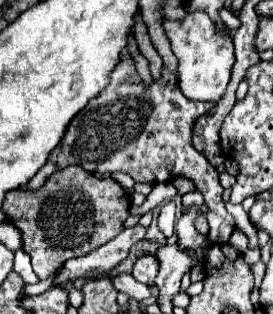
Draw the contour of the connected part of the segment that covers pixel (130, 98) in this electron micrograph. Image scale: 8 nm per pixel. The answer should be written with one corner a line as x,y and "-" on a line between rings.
127,56
125,60
121,60
115,70
109,76
109,84
107,88
95,96
95,100
91,100
67,126
65,136
61,138
61,144
55,146
55,150
49,154
49,160
43,164
43,168
31,178
29,186
21,186
23,190
39,190
45,180
57,172
63,170
71,164
79,164
81,168
85,168
87,172
95,172
95,174
105,174
105,172
125,172
129,174
135,182
147,182
147,184
159,184
159,182
169,182
175,176
187,176
195,182
197,190
205,196
207,208
211,214
207,214
209,220
209,238
213,242
227,242
229,236
235,230
235,220
233,216
225,210
225,202
221,200
223,194
223,186
219,184
219,172
191,146
191,126
195,122
197,116
209,112
215,104
203,104
203,102
193,102
187,100
179,88
177,88
177,74
163,70
163,78
157,82
151,82
149,88
145,88
141,76
135,70
135,62
131,60
131,56

